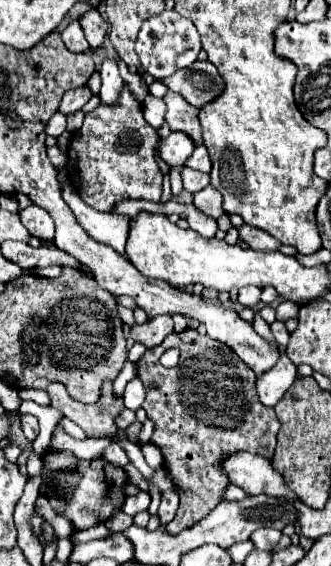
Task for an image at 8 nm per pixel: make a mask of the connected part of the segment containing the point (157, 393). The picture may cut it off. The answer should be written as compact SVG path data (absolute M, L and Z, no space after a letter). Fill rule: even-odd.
M186 328L182 332L172 332L160 346L148 348L146 354L136 362L136 374L142 380L146 388L146 400L142 408L146 410L148 418L154 420L154 436L150 438L156 446L160 446L164 464L172 476L172 480L182 488L180 492L180 508L176 512L176 518L166 524L166 530L170 534L180 534L182 530L188 530L206 514L218 506L222 490L228 486L226 476L222 476L222 470L218 462L232 452L252 452L264 458L274 456L276 448L276 434L280 428L280 422L272 408L264 406L256 392L256 374L246 366L242 360L236 360L236 354L222 342L212 340L210 336L200 336L196 330ZM176 346L180 350L180 362L176 368L164 368L158 360L164 350Z

